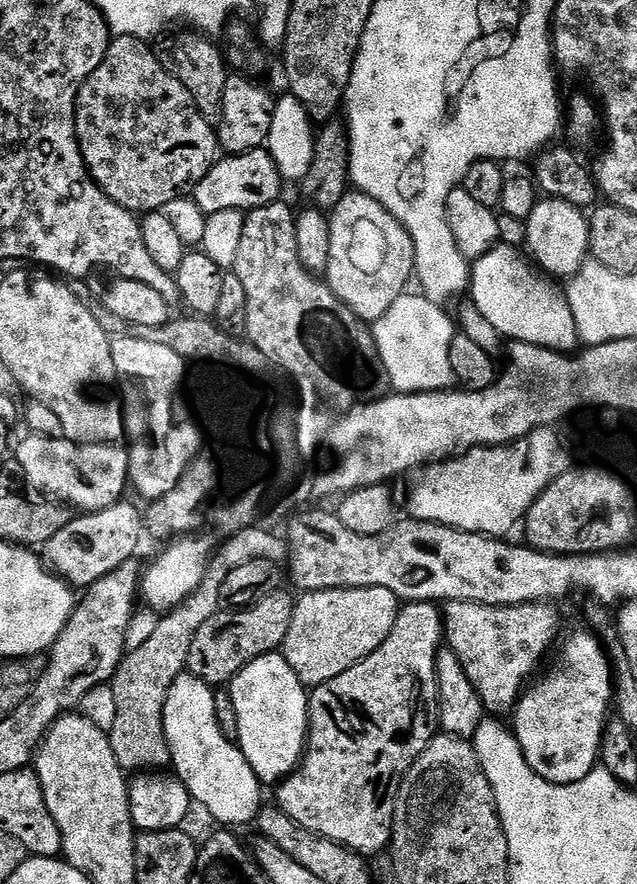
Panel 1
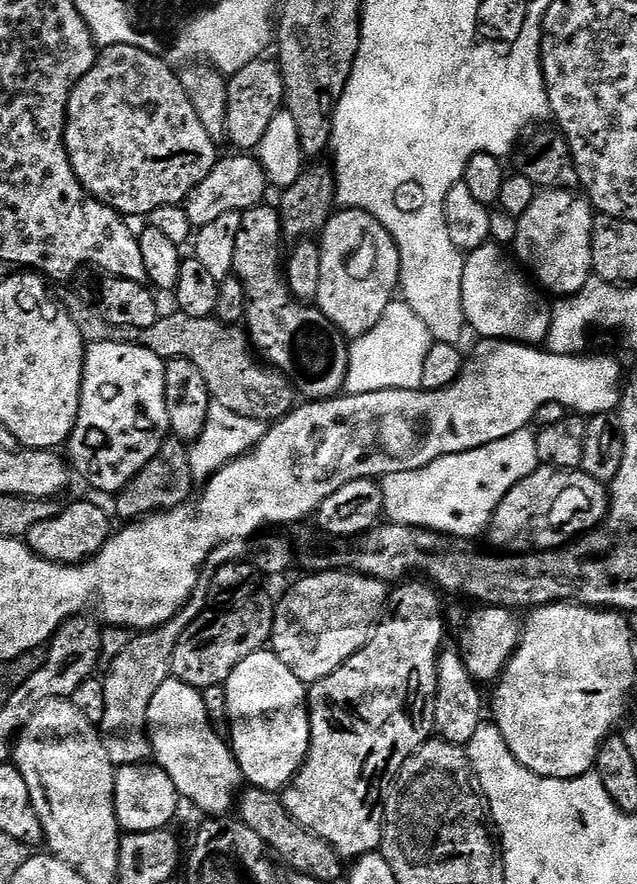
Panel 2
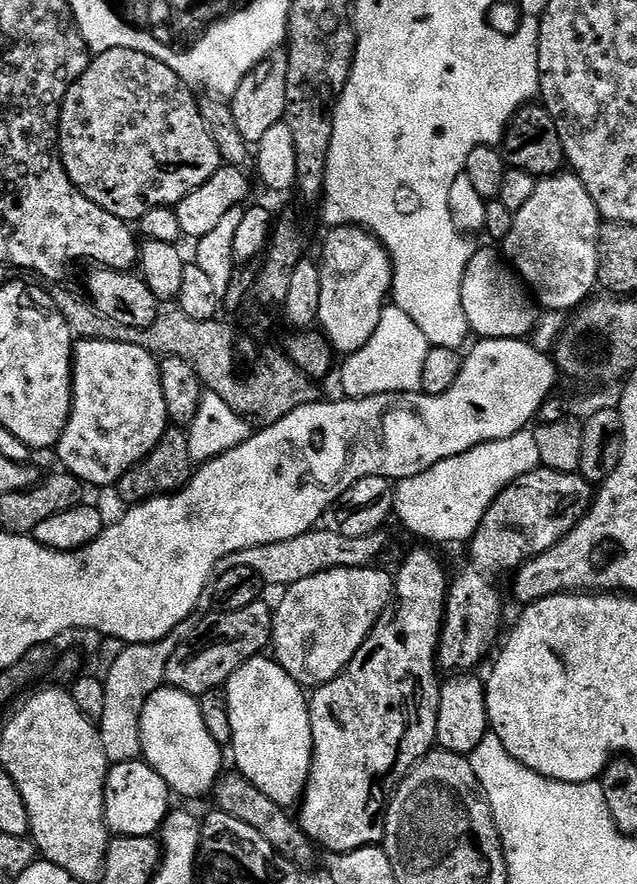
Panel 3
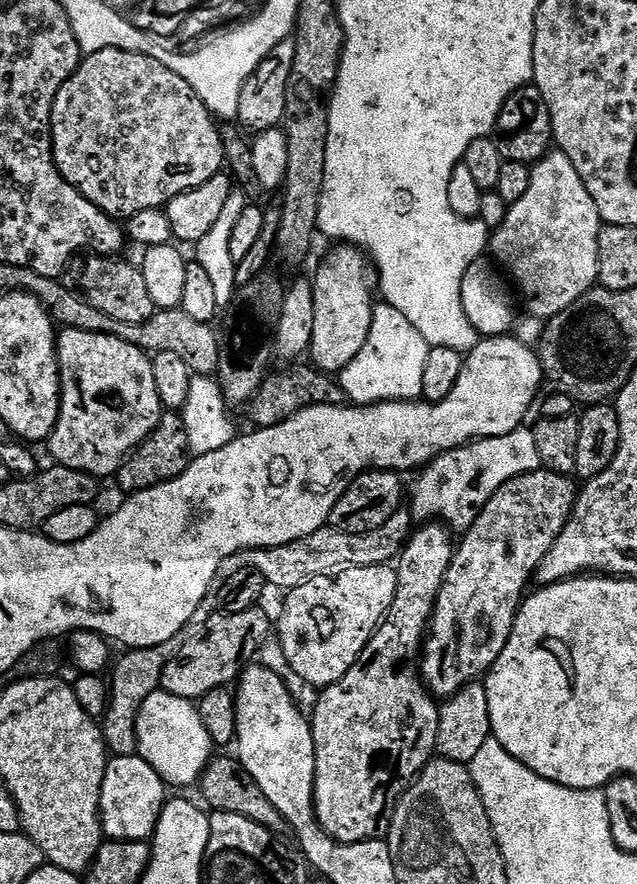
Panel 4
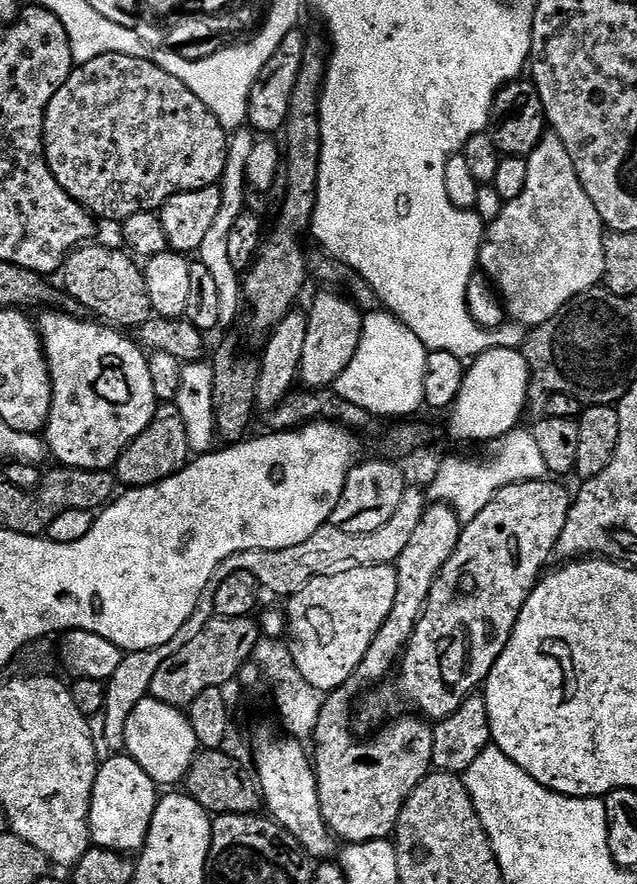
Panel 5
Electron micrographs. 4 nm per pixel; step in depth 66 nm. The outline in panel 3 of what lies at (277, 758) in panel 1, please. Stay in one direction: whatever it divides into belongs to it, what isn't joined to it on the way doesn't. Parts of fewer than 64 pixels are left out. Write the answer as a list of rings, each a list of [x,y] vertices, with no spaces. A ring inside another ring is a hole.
[[[264,654],[252,657],[228,679],[226,695],[232,731],[230,751],[236,759],[235,771],[239,775],[258,786],[266,798],[289,806],[303,797],[312,774],[312,714],[305,689],[275,659],[268,657],[267,660],[266,657]]]

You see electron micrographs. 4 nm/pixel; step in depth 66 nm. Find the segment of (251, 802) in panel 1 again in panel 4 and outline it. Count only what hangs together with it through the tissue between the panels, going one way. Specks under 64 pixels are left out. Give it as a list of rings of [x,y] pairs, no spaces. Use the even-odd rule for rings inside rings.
[[[163,690],[151,692],[136,713],[136,743],[139,755],[158,770],[168,786],[195,785],[214,756],[214,745],[200,717],[199,707],[193,701],[171,696]]]

